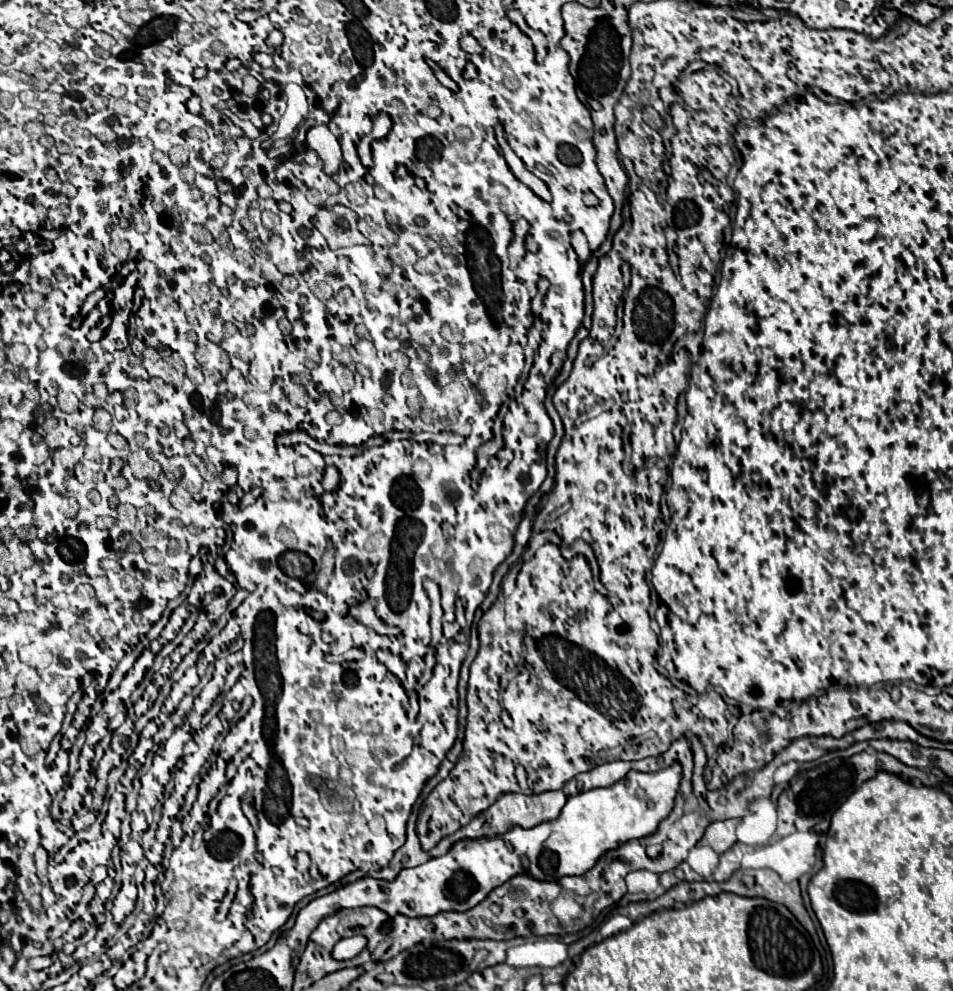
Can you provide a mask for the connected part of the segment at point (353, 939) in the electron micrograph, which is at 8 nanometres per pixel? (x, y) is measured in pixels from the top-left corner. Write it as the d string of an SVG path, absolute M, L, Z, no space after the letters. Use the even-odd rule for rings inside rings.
M356 934L356 936L350 936L350 938L342 938L342 940L334 946L332 958L334 958L334 960L350 960L350 958L358 956L358 954L366 948L366 944L368 944L368 940L366 940L366 936L362 936L362 934Z

